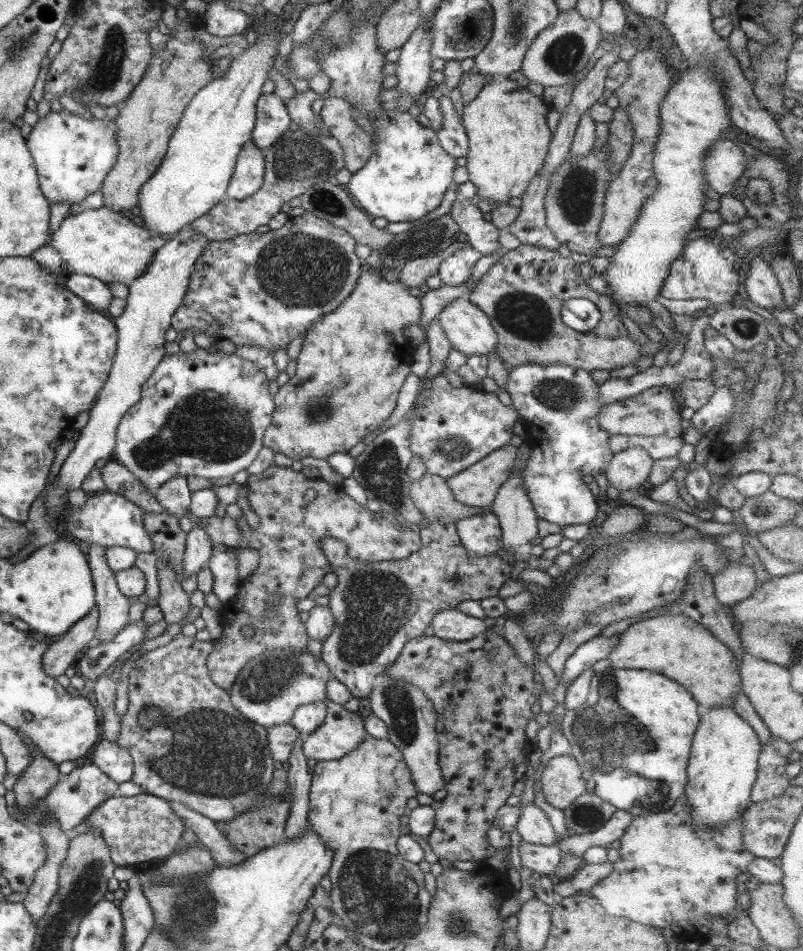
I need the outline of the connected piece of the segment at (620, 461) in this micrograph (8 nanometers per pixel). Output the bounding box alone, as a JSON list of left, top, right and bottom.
[605,446,654,493]

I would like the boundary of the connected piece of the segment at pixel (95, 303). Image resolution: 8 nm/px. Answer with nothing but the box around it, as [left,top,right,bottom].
[66,275,113,308]

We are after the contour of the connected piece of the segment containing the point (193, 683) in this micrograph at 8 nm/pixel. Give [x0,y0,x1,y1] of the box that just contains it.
[115,633,274,821]

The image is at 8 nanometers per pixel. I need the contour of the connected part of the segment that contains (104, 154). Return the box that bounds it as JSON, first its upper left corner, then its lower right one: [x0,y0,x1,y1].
[28,109,119,205]

